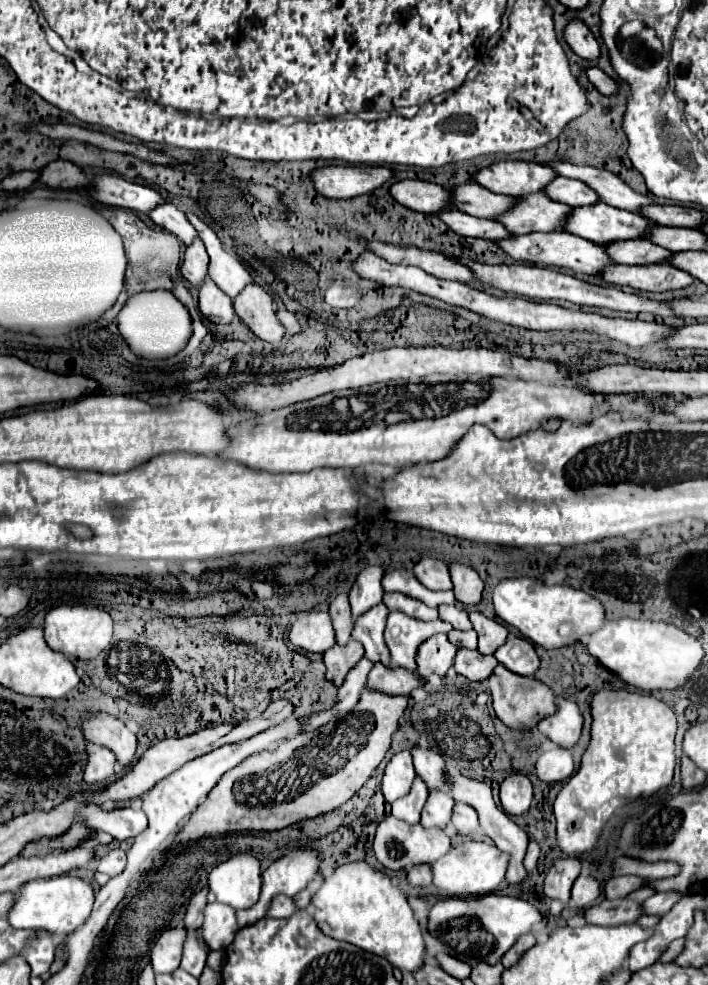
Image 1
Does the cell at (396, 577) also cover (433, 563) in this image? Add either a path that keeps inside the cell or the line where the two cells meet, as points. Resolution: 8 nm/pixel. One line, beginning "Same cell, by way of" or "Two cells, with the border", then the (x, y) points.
Two cells, with the border (413, 571), (419, 582), (429, 590), (443, 591), (453, 589)

